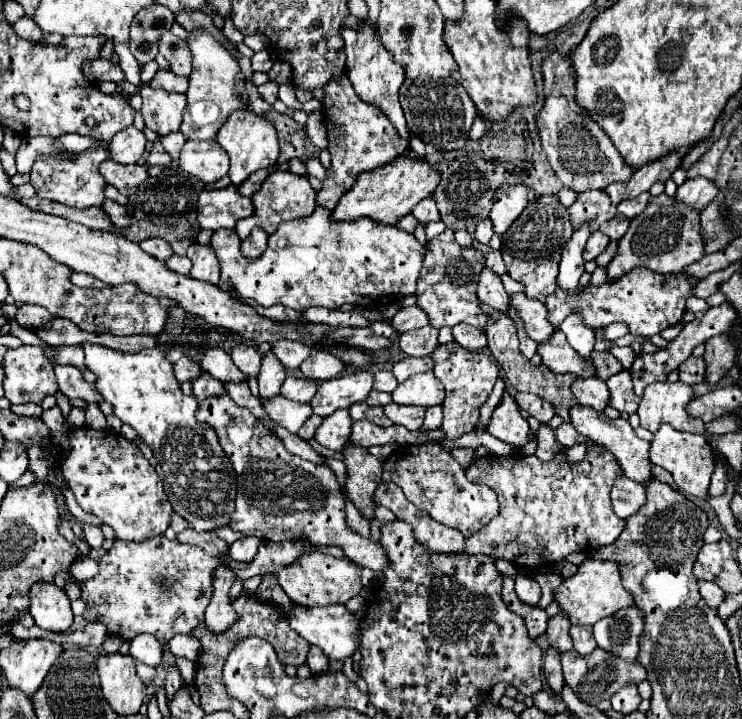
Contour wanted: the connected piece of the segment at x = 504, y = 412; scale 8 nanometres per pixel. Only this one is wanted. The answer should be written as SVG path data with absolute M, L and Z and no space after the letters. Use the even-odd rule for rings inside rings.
M508 392L504 394L498 408L494 410L494 416L488 424L488 432L492 436L496 436L498 440L512 444L516 448L522 448L536 438L536 436L532 436L526 418L518 412L518 404L514 402L514 398Z

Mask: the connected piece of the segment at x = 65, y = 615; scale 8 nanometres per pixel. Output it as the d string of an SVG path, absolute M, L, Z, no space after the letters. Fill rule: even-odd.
M38 582L30 590L30 616L36 626L50 632L66 632L74 622L66 592L46 582Z

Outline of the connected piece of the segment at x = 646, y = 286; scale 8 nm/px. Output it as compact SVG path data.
M630 270L624 274L624 278L618 278L616 282L604 282L600 286L584 286L580 294L564 294L564 290L556 290L552 296L546 298L548 308L548 322L554 326L560 326L572 310L582 316L584 326L590 330L600 330L606 324L612 322L624 322L628 326L630 334L642 334L642 336L656 336L662 330L680 324L684 312L686 312L686 300L692 296L692 286L696 286L698 280L692 276L680 272L680 274L656 274L652 270Z

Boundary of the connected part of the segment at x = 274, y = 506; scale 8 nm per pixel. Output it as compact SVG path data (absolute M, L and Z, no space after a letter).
M230 396L204 400L196 418L208 422L216 430L220 446L236 470L238 496L228 528L270 542L304 538L318 548L338 546L352 562L374 572L388 566L386 554L378 542L362 538L348 528L338 478L326 464L314 464L288 454L284 444L260 420L236 406Z

